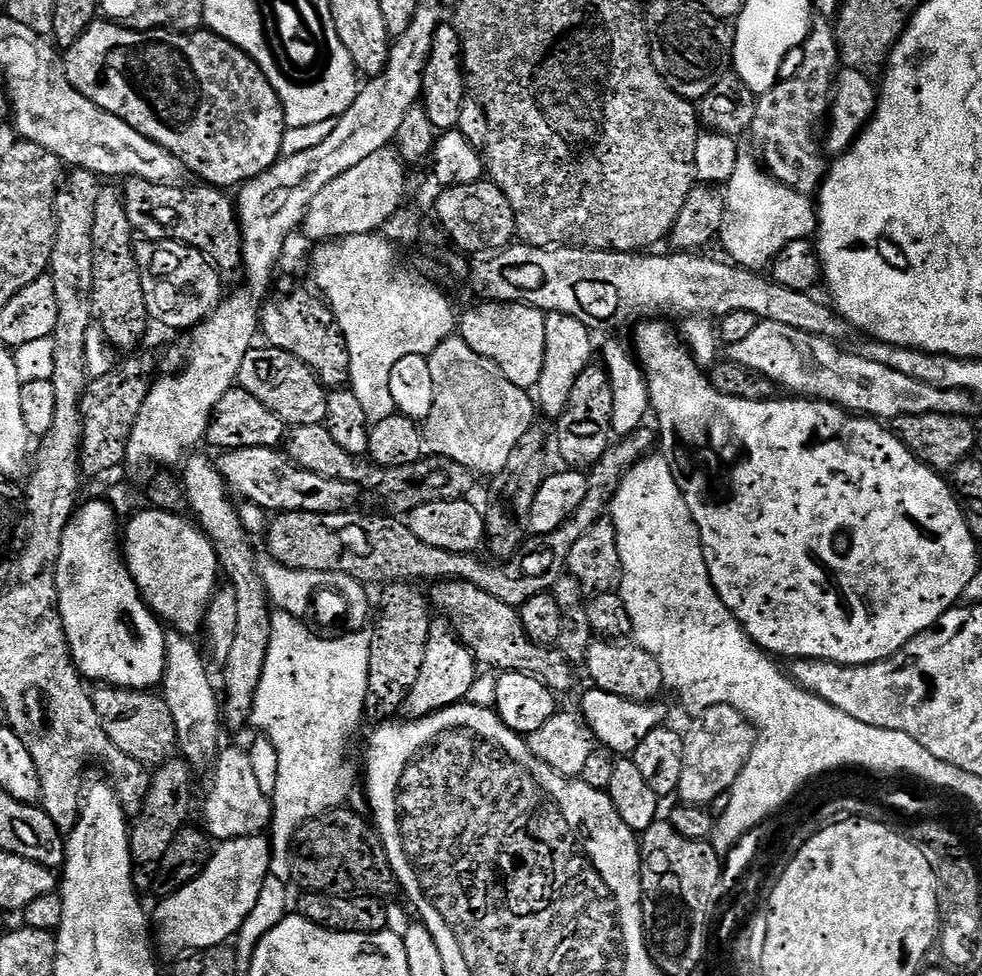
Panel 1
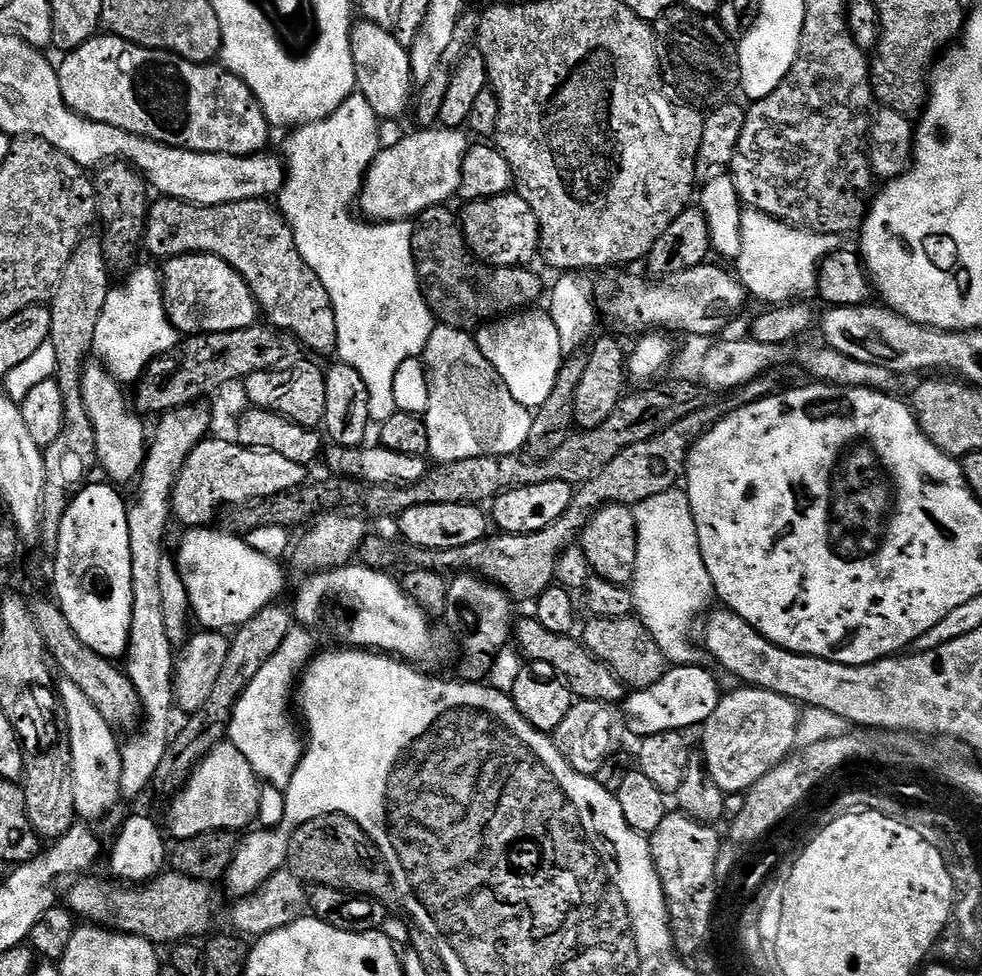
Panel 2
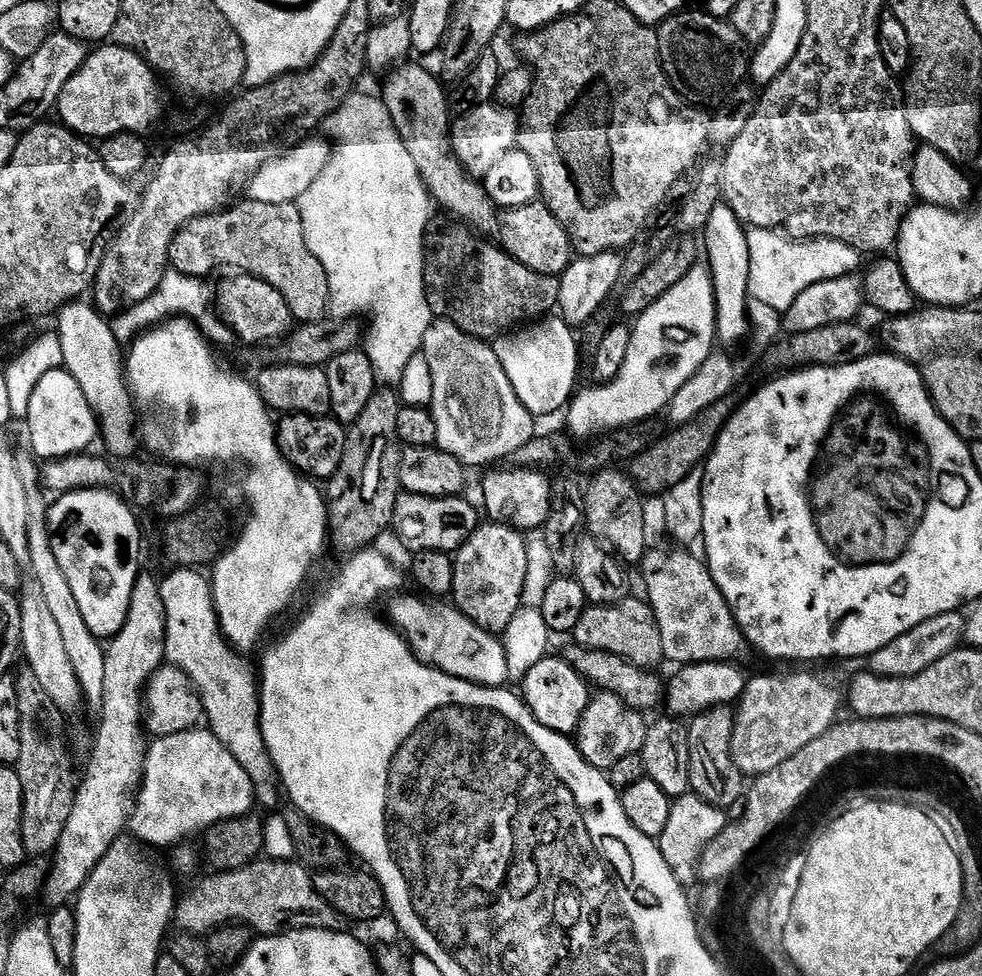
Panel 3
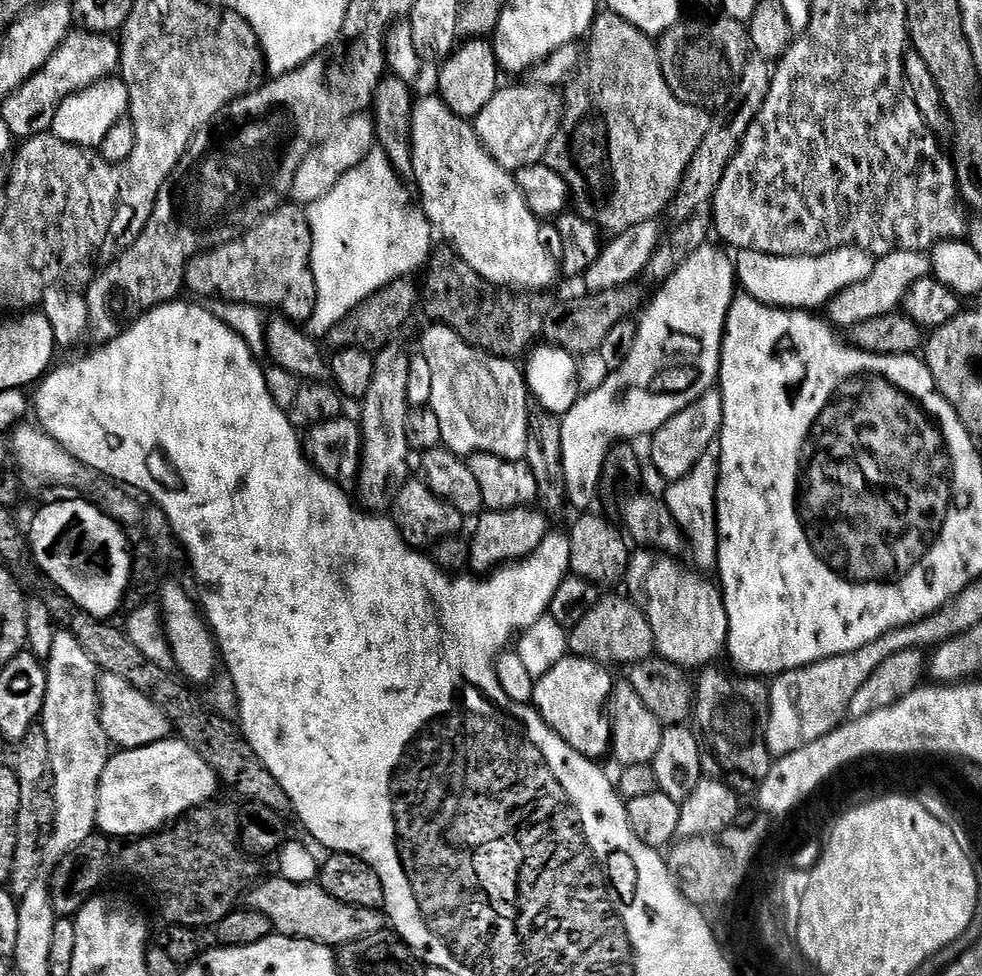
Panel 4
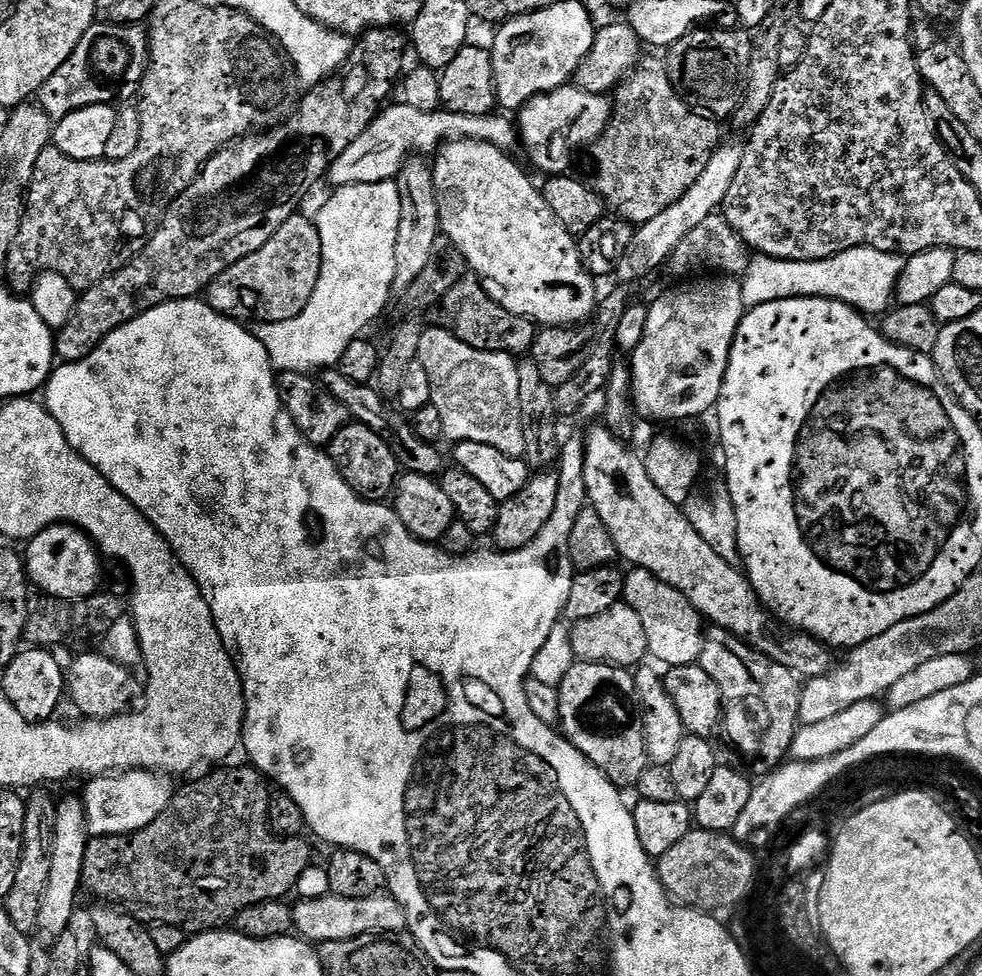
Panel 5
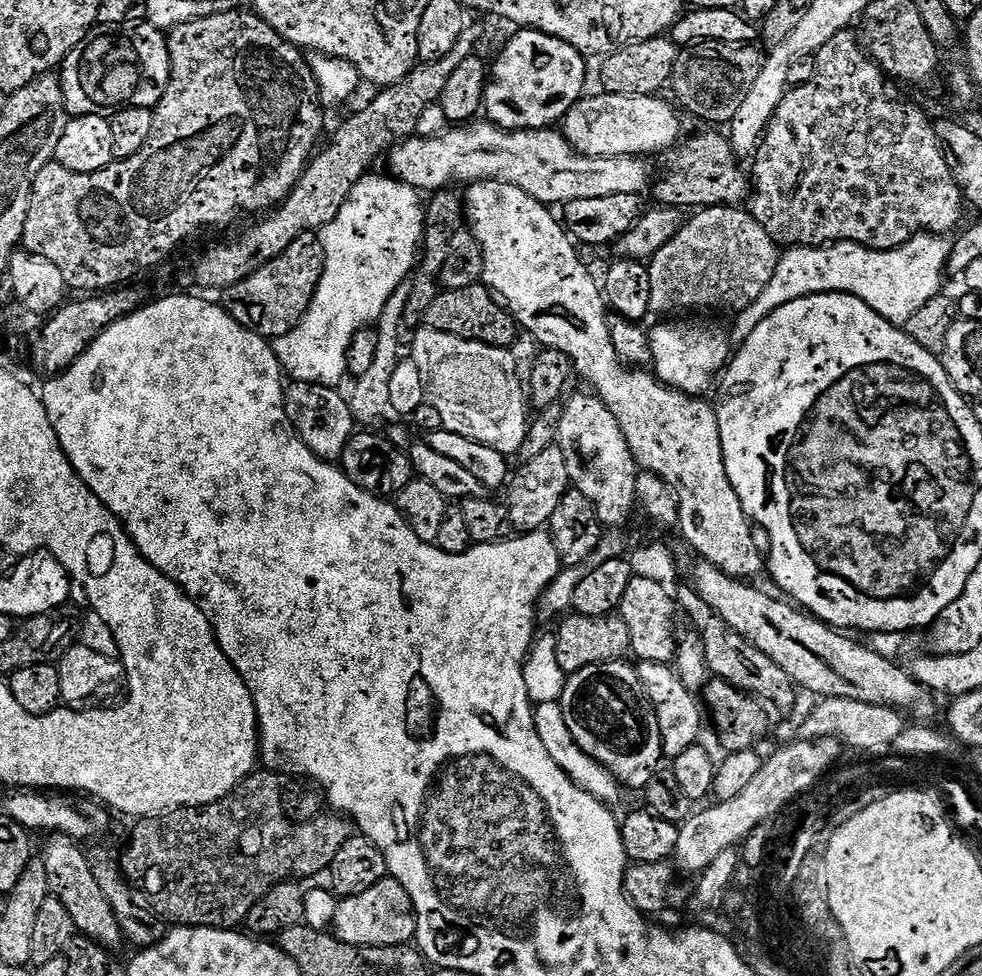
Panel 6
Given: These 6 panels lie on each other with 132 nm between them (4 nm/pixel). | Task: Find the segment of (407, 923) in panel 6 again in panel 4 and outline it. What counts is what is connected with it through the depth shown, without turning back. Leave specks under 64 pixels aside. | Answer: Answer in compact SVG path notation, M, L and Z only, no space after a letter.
M279 874L269 880L261 879L247 893L247 907L266 914L273 929L281 936L296 936L299 940L313 940L336 950L345 944L366 938L370 934L385 931L386 916L375 908L363 908L346 902L338 902L319 883L295 884Z

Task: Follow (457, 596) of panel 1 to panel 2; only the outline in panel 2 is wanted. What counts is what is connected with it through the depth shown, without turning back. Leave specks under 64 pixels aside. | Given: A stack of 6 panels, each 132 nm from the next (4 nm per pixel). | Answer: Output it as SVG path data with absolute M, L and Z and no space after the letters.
M534 618L515 621L514 648L525 661L533 660L536 664L545 664L546 667L553 668L557 672L553 673L572 691L576 700L616 706L626 695L625 684L593 652L588 651L579 639L550 634L550 630L546 630L546 626L542 626Z

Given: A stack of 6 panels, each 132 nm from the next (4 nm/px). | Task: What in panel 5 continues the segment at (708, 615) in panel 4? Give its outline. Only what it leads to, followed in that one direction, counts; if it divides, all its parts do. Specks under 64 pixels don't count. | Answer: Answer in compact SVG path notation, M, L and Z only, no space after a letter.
M632 568L624 578L623 603L628 604L646 629L648 656L661 660L668 668L695 664L702 654L705 621L700 612L674 586L662 582L644 568Z

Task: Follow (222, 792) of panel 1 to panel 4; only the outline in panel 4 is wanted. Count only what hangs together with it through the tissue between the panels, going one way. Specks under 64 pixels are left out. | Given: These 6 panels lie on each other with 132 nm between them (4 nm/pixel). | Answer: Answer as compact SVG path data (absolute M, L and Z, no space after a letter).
M167 738L109 755L98 786L96 827L109 838L139 838L159 832L194 808L215 801L216 772L185 740Z

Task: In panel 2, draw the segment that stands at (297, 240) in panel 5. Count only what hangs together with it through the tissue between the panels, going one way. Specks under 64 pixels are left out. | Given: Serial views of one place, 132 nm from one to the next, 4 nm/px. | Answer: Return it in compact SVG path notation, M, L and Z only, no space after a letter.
M169 198L157 199L148 210L148 225L144 228L143 247L152 256L169 258L188 253L203 252L224 259L245 279L259 305L259 311L268 315L267 323L289 332L312 352L336 352L335 312L326 287L318 274L303 261L295 246L294 234L280 212L267 199L244 200L222 205L196 205Z

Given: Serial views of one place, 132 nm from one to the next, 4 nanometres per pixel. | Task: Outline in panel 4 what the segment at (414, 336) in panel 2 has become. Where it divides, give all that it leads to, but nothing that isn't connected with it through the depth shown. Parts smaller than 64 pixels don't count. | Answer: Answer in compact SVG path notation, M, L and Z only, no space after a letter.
M375 148L358 167L349 170L332 189L313 202L307 209L311 226L311 266L315 278L316 300L314 314L306 321L306 328L313 337L327 337L328 331L349 316L360 302L380 292L394 279L413 275L423 263L429 261L434 248L434 229L421 207L414 208L412 198L400 180L387 154Z

